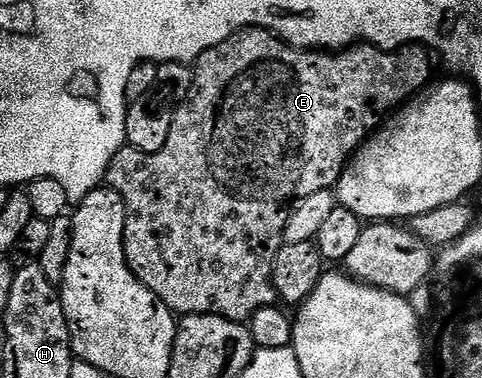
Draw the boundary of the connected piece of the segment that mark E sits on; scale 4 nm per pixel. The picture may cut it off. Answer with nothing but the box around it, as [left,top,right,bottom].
[107,29,433,324]

